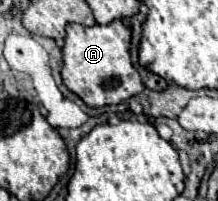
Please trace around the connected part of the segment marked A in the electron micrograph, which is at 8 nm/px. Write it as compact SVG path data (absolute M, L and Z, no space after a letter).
M111 21L107 25L79 25L67 23L65 27L65 43L63 43L63 69L61 77L69 91L79 95L89 107L107 107L121 103L133 95L139 95L145 85L131 63L129 45L131 31L119 21Z

